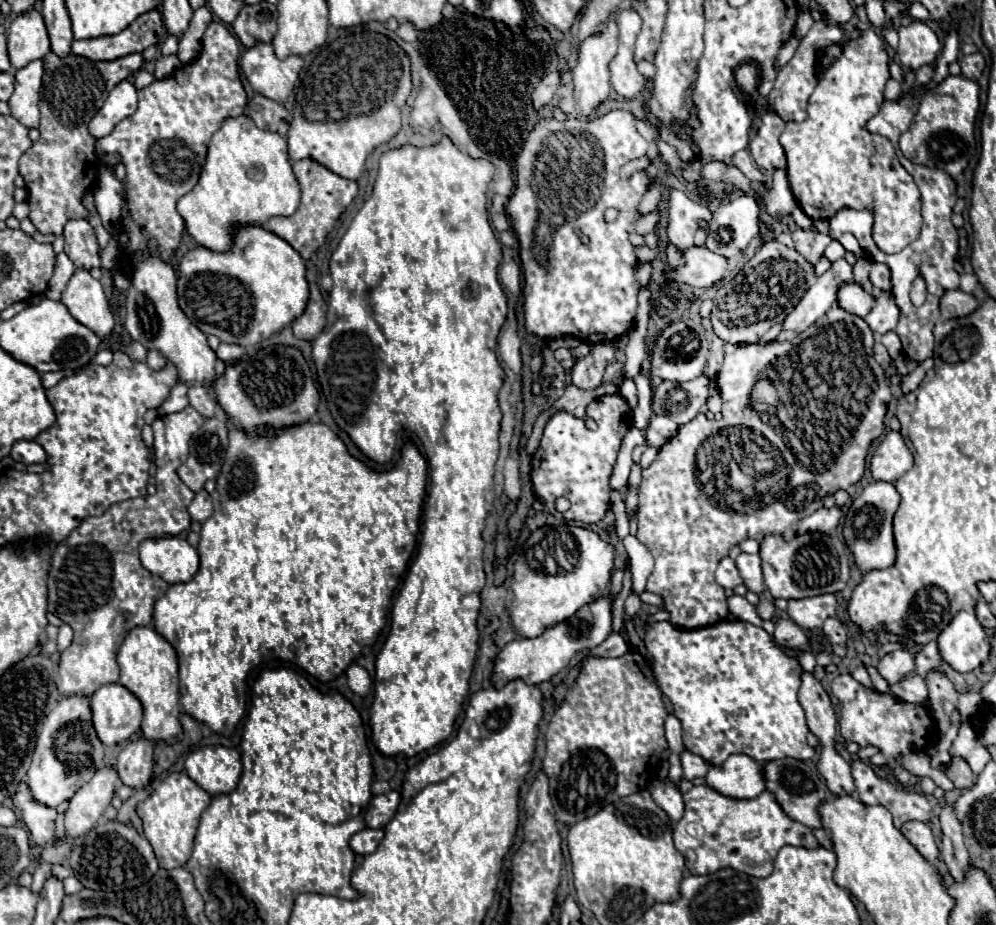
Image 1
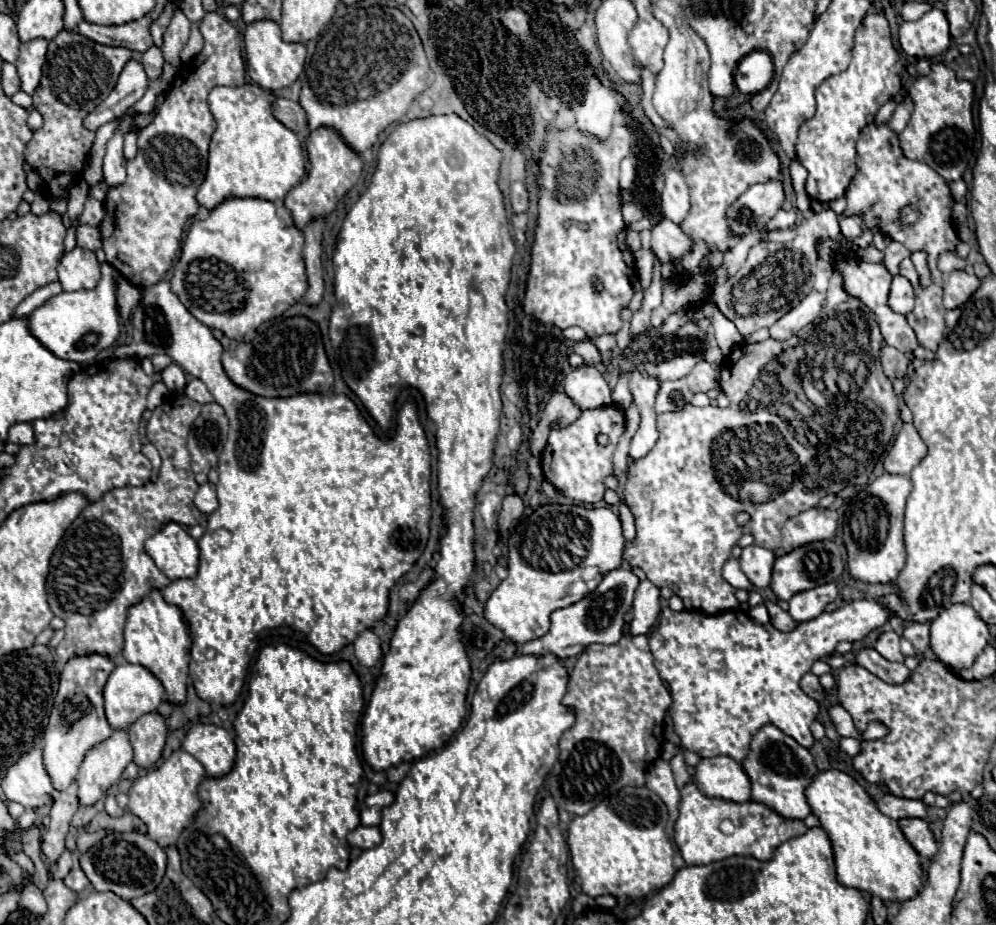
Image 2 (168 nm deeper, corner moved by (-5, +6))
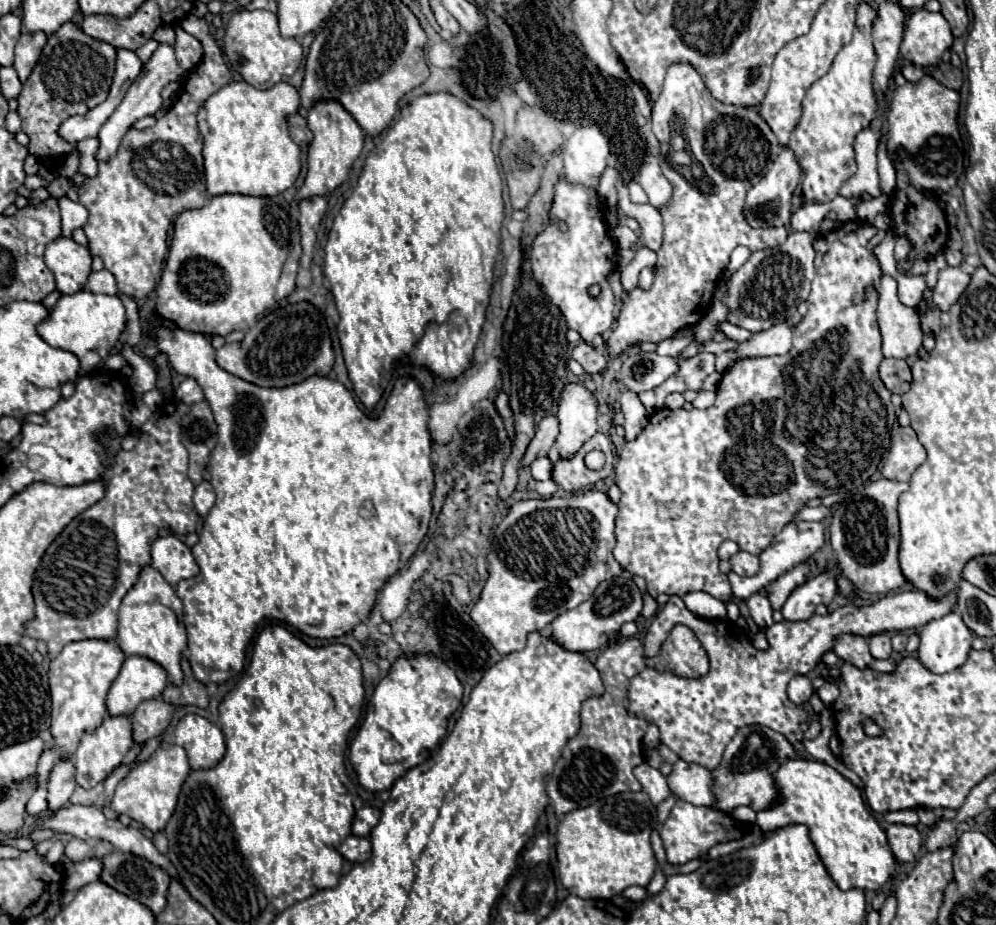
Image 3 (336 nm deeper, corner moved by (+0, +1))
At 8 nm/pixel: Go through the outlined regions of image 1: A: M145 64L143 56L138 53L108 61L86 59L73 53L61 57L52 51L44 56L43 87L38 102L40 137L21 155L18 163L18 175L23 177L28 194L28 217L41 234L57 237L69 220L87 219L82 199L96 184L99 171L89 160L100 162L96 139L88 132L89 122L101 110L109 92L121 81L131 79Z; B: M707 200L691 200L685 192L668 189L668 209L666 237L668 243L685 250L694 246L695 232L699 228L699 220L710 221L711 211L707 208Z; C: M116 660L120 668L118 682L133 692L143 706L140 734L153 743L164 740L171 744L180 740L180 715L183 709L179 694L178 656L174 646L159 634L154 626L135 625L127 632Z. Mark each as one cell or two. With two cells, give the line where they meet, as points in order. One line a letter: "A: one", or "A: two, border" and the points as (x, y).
A: one
B: one
C: one

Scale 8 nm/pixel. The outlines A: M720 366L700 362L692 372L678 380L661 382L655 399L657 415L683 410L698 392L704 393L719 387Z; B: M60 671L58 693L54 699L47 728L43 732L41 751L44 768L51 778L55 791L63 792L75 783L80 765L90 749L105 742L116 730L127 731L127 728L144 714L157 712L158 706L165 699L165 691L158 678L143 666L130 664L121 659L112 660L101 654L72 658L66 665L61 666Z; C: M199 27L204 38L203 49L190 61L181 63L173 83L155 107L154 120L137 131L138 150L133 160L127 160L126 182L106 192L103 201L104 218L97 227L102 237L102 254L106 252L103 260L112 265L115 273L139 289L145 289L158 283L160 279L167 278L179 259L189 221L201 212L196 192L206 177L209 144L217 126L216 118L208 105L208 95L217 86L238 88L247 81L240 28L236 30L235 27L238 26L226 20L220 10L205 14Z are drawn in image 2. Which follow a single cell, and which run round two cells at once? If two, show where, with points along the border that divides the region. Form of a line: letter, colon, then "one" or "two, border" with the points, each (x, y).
A: one
B: two, border (117, 660), (107, 676), (102, 689), (105, 719), (114, 731)
C: one

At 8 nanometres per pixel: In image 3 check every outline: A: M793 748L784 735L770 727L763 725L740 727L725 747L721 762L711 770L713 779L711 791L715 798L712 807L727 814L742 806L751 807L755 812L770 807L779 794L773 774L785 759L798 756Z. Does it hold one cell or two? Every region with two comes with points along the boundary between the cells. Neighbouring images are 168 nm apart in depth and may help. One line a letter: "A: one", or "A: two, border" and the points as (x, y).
A: one

